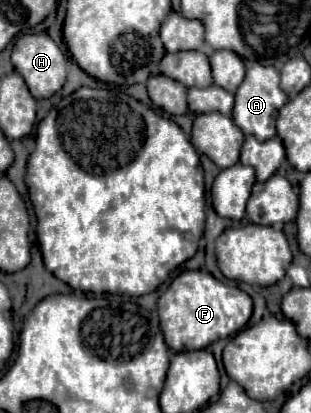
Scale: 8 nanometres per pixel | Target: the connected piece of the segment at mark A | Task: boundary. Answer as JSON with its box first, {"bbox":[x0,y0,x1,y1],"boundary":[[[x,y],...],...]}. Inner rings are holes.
{"bbox":[233,63,287,141],"boundary":[[[251,63],[247,67],[247,75],[241,83],[241,87],[235,93],[235,105],[233,105],[233,121],[245,135],[255,135],[259,141],[271,139],[275,131],[275,121],[279,109],[287,103],[287,95],[279,87],[279,73],[275,67],[265,67],[261,63]]]}

